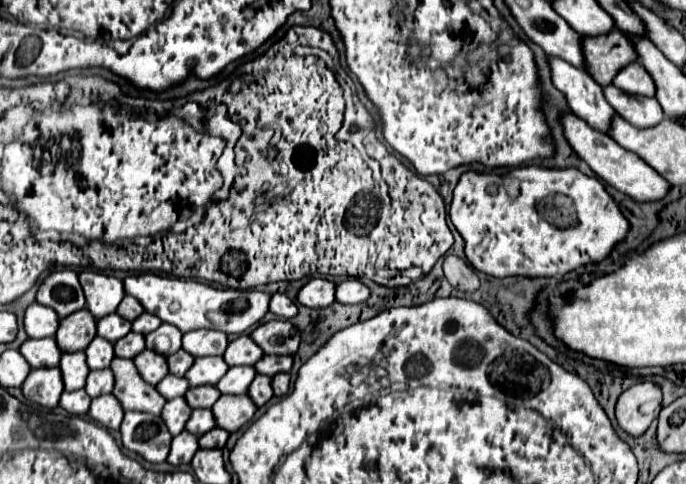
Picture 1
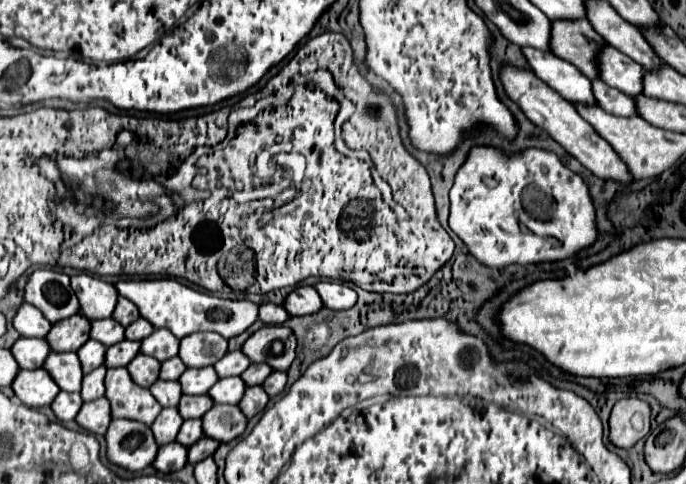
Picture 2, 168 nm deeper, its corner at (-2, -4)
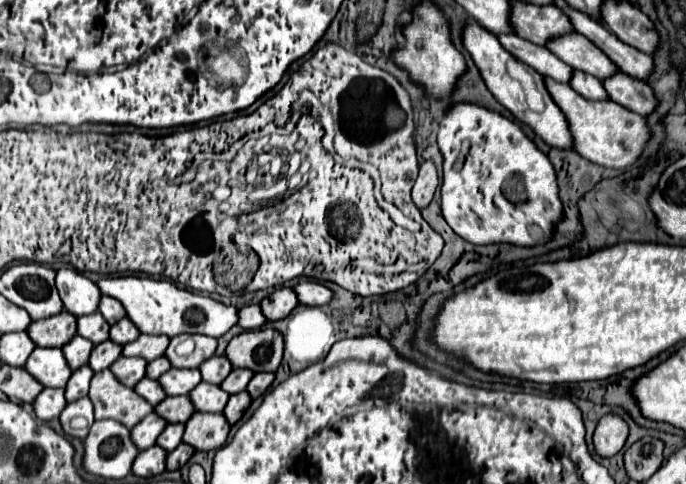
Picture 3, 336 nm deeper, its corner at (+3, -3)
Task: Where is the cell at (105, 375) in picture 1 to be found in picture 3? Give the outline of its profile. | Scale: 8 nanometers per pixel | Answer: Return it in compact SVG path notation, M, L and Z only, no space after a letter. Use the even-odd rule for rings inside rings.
M82 366L82 370L74 370L70 376L70 382L66 384L66 400L76 402L76 400L84 398L88 394L92 376L94 376L94 372L90 366Z

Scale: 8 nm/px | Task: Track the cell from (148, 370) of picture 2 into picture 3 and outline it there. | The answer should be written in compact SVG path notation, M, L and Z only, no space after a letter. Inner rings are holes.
M118 358L110 370L114 372L114 376L128 388L134 388L144 376L146 376L146 366L148 362L144 358Z

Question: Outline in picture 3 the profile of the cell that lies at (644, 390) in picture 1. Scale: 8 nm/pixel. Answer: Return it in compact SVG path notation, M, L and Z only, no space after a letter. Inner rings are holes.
M606 414L600 418L594 432L594 448L602 458L618 454L628 438L628 424L618 414Z

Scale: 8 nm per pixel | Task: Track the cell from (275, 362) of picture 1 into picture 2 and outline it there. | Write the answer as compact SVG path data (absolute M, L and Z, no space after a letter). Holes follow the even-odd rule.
M253 363L251 367L247 367L247 371L243 371L241 379L243 379L243 383L247 383L247 387L249 385L261 385L271 371L273 369L267 363Z

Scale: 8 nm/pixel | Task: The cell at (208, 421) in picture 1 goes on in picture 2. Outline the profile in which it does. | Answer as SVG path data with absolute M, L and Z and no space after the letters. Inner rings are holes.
M187 419L183 421L181 429L179 429L179 435L177 435L177 443L185 445L185 447L191 447L195 441L199 441L203 437L203 431L201 431L201 419Z

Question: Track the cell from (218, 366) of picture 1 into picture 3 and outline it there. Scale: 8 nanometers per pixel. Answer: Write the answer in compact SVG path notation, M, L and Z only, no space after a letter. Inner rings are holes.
M170 368L166 374L162 374L158 382L162 384L168 396L180 396L180 394L190 394L202 382L202 376L200 370Z

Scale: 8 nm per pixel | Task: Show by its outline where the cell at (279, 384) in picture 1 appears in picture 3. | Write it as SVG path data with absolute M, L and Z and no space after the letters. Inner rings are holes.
M258 372L258 374L254 374L254 378L250 380L250 386L246 390L250 392L252 398L258 398L258 396L266 394L266 390L270 388L272 382L274 382L274 374L272 372Z

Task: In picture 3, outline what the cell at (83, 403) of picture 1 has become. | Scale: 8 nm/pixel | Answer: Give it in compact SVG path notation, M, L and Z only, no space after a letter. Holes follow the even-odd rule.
M44 388L34 400L34 410L42 422L50 422L62 414L66 404L68 402L64 398L64 388Z

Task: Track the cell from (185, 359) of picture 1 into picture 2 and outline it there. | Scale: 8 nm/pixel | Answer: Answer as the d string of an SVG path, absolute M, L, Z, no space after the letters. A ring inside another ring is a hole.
M173 357L173 359L161 363L161 373L159 373L159 377L161 377L161 379L175 381L175 379L179 379L179 375L181 375L185 369L187 369L187 367L183 365L183 361L181 361L179 357Z

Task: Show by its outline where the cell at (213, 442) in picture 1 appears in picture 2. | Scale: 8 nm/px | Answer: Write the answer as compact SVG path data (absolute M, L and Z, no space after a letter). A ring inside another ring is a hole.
M209 437L199 439L199 443L193 443L189 447L189 451L187 451L187 463L195 465L195 463L211 457L217 447L219 447L219 441L215 441L215 439L209 439Z

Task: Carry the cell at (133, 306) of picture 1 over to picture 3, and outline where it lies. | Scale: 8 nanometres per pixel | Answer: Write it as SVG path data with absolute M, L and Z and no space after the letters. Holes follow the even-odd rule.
M102 296L102 302L100 302L100 306L98 306L98 312L106 318L106 322L110 322L110 324L116 324L118 320L122 320L124 316L126 316L126 310L124 310L124 306L118 302L118 300L114 300L112 296Z

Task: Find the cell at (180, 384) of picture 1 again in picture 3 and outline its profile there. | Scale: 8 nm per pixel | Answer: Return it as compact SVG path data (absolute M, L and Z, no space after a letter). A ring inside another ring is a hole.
M142 378L142 382L138 382L138 386L134 388L142 398L146 398L152 406L158 406L164 398L166 398L166 392L164 388L160 386L158 380L152 380L152 378Z

